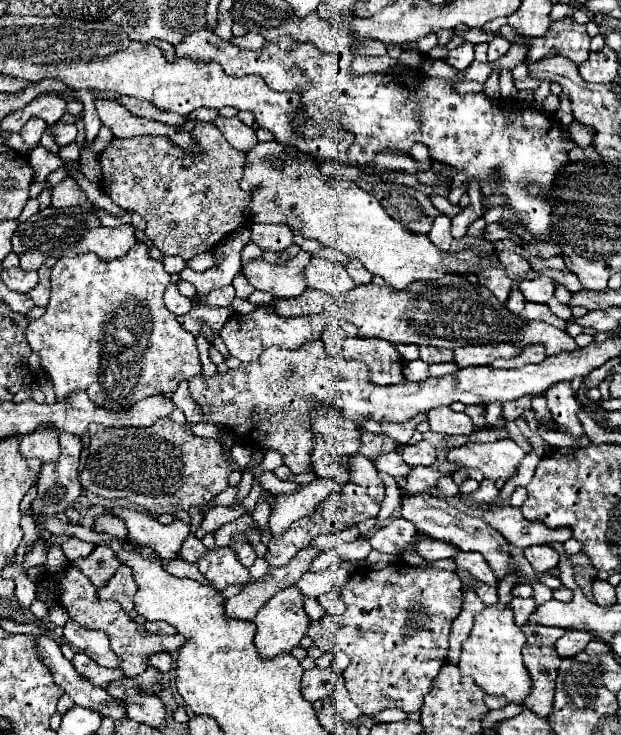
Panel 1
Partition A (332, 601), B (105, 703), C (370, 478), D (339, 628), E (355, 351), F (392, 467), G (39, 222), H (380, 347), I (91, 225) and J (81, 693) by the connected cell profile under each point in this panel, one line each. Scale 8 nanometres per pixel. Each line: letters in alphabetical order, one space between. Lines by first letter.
A
B J
C
D
E H
F
G I

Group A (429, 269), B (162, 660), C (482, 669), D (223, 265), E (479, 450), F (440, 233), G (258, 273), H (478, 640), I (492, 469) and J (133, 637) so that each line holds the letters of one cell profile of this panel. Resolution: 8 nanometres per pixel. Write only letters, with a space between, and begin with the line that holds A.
A
B
C H
D
E I
F
G
J

